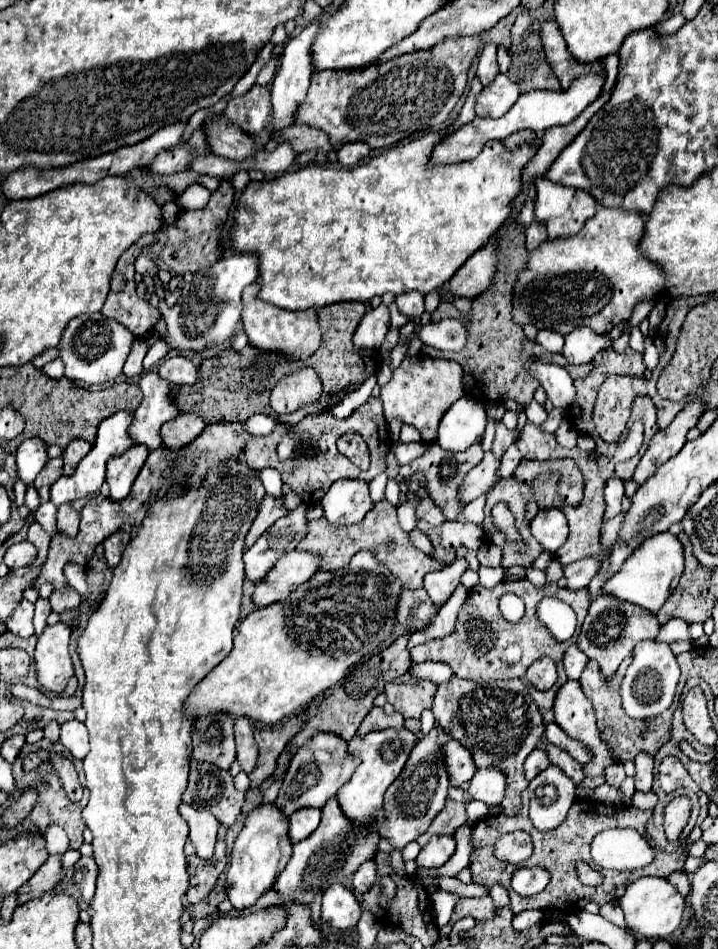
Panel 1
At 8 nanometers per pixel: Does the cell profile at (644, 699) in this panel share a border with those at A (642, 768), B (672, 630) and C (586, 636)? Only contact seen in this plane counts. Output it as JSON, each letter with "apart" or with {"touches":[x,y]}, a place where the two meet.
{"A":"apart","B":{"touches":[662,641]},"C":{"touches":[639,641]}}

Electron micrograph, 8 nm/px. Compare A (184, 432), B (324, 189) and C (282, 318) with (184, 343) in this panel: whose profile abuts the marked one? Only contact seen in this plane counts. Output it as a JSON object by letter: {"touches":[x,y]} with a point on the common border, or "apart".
{"A":"apart","B":{"touches":[258,260]},"C":{"touches":[242,300]}}

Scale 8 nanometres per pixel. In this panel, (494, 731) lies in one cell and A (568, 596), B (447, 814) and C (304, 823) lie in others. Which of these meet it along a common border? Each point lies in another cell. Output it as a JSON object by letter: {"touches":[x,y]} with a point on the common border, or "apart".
{"A":{"touches":[486,678]},"B":"apart","C":"apart"}

